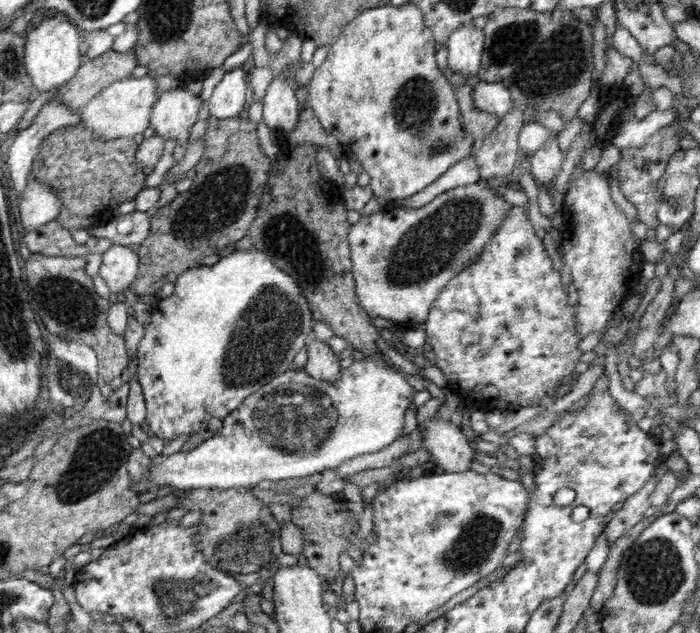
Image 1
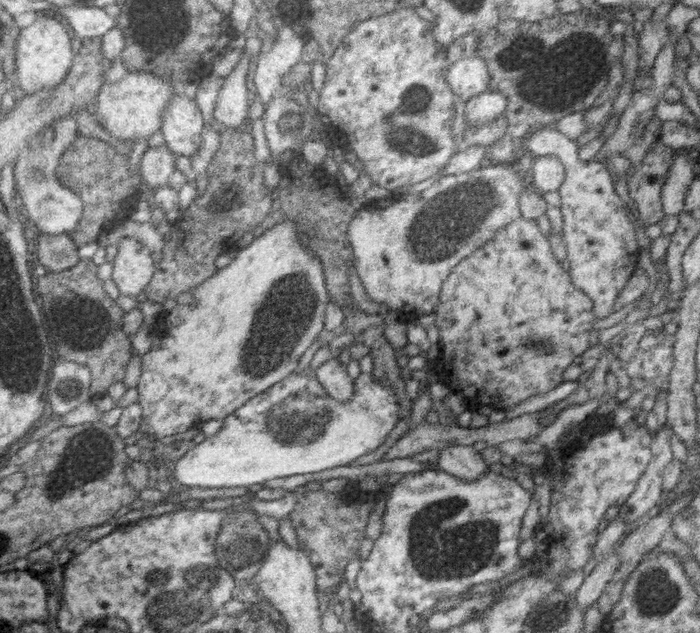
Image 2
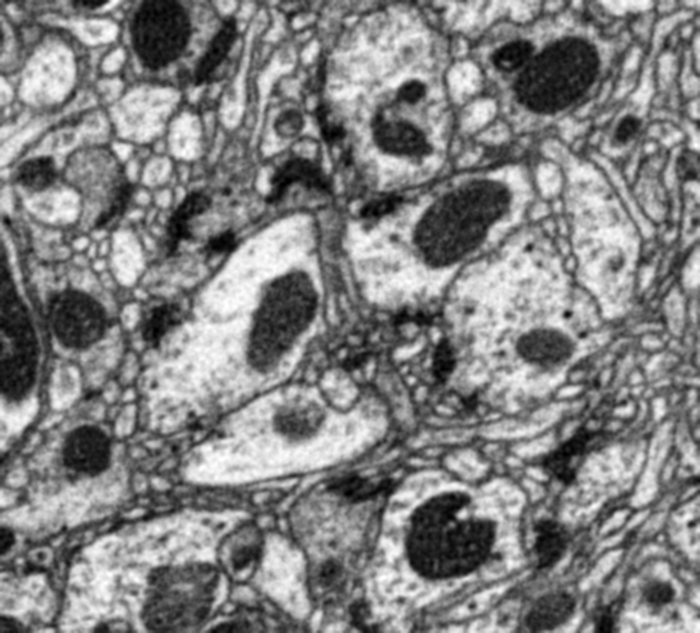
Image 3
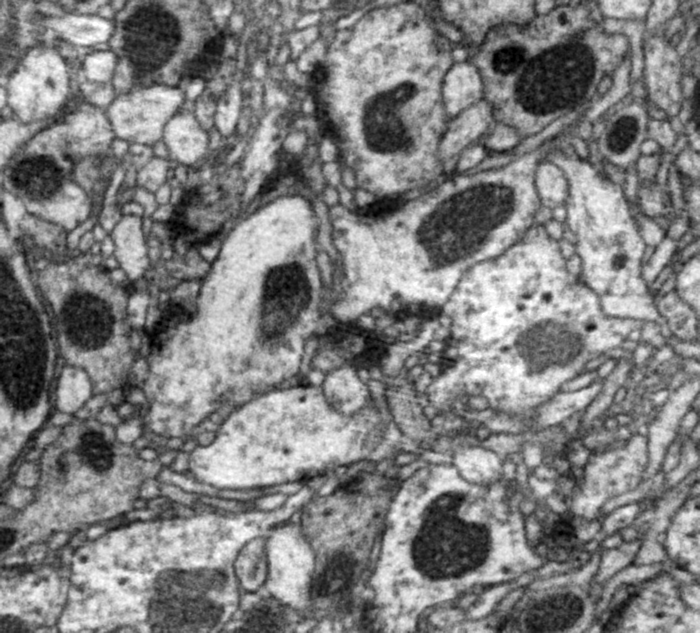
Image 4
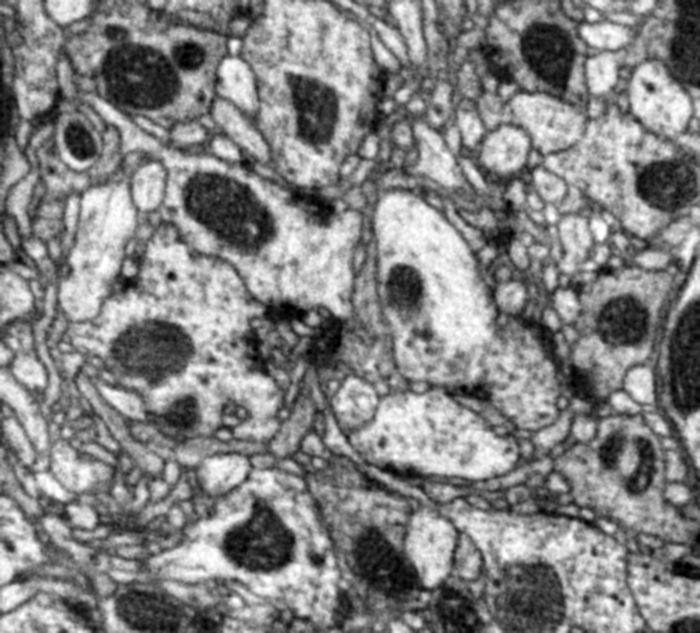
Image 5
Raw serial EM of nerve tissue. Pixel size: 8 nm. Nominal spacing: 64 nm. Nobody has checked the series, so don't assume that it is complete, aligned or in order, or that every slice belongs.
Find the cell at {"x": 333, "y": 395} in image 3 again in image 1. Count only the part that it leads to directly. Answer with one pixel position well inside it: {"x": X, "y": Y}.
{"x": 323, "y": 365}

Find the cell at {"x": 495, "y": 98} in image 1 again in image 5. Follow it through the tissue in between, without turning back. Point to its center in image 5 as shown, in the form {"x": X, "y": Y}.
{"x": 226, "y": 120}

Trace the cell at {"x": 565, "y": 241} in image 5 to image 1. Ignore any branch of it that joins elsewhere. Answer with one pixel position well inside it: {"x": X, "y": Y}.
{"x": 121, "y": 265}

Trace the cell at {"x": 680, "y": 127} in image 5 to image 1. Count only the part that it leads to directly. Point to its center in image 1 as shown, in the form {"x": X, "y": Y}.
{"x": 52, "y": 50}

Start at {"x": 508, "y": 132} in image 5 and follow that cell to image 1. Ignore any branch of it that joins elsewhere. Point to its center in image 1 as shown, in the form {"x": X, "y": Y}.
{"x": 175, "y": 114}

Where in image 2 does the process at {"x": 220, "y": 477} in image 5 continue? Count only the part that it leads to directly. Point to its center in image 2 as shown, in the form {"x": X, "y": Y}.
{"x": 464, "y": 461}

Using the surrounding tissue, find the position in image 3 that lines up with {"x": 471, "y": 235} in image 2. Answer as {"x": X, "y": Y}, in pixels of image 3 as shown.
{"x": 475, "y": 239}

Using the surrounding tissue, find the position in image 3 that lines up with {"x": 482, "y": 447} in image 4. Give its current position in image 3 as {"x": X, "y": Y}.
{"x": 478, "y": 453}

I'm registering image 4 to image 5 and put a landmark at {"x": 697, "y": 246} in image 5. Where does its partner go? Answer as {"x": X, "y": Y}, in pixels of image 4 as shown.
{"x": 13, "y": 242}

